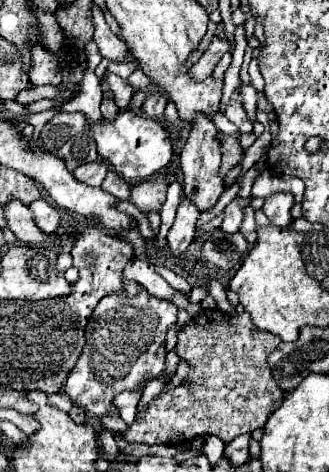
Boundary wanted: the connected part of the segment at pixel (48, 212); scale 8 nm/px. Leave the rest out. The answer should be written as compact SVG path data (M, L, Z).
M42 198L32 202L32 206L28 206L32 210L32 216L36 218L36 226L40 226L40 230L44 230L44 234L52 234L56 232L58 224L60 224L60 216L58 216L58 210L44 202Z

